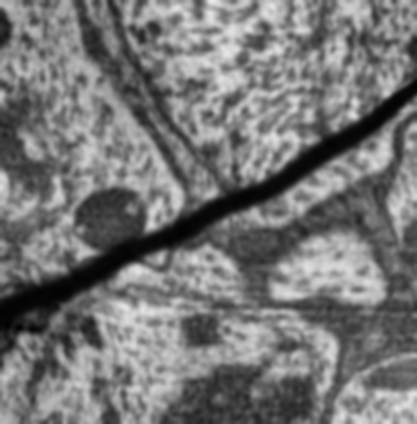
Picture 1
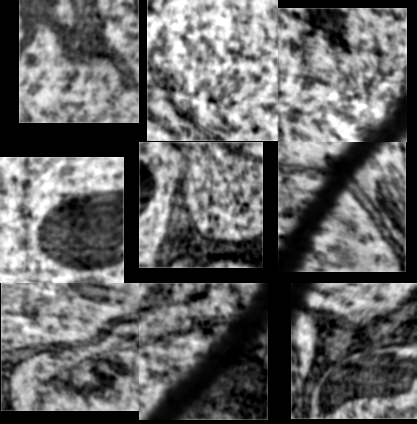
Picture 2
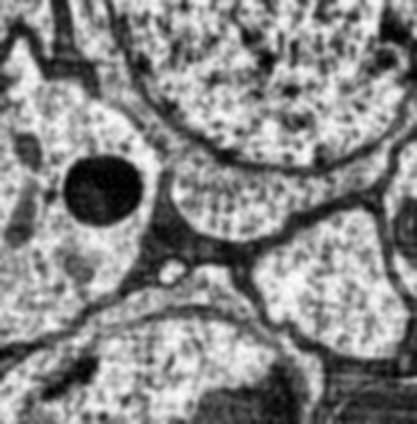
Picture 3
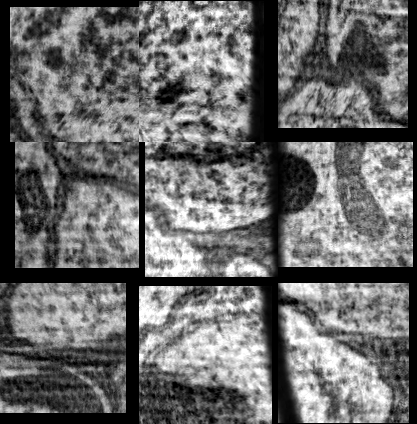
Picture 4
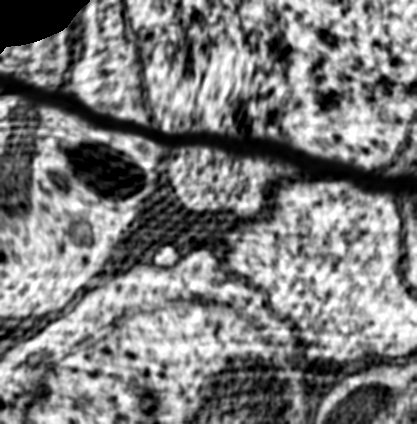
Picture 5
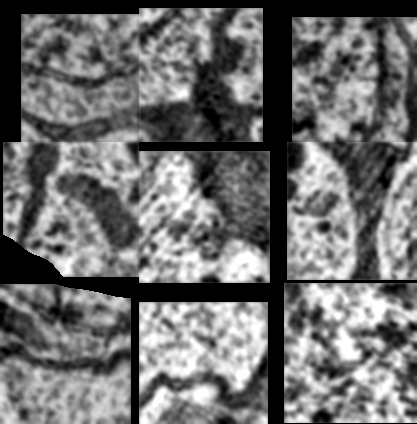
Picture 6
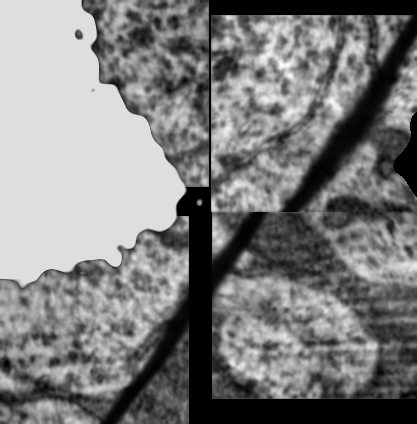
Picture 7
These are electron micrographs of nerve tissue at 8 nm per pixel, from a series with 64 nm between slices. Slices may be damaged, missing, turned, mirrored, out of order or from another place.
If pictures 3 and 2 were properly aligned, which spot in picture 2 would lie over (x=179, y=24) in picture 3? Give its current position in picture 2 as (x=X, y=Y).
(x=197, y=30)

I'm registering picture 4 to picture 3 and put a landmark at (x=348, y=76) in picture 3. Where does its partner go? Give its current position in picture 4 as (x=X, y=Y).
(x=95, y=76)

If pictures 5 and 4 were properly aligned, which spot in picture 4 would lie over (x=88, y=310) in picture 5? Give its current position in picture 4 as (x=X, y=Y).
(x=297, y=327)

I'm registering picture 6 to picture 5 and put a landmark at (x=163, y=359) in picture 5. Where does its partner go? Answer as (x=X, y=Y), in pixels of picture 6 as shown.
(x=165, y=200)

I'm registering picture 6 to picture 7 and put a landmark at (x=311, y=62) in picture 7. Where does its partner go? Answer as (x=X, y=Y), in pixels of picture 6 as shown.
(x=43, y=50)

